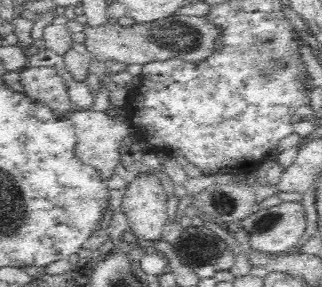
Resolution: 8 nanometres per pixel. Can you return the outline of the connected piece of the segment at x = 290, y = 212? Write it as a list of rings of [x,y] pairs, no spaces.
[[[283,201],[278,206],[257,210],[241,221],[253,252],[280,254],[293,250],[306,231],[306,211],[301,201]]]

